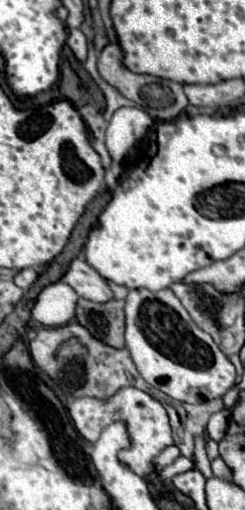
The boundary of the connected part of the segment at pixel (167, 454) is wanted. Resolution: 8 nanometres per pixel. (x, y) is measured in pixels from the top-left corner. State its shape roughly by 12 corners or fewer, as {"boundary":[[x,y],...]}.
{"boundary":[[175,445],[163,449],[153,459],[153,471],[159,473],[179,457]]}

